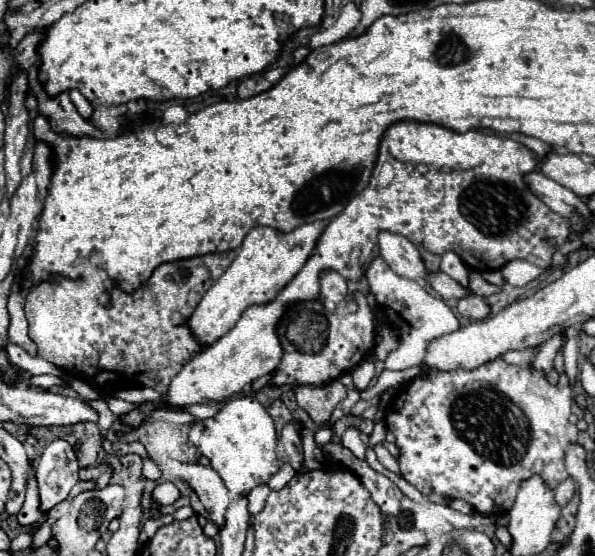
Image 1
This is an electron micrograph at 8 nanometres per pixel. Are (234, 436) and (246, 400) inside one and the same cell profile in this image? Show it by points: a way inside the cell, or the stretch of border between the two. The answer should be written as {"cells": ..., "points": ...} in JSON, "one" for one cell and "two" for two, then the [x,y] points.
{"cells":"one","points":[[232,417]]}

